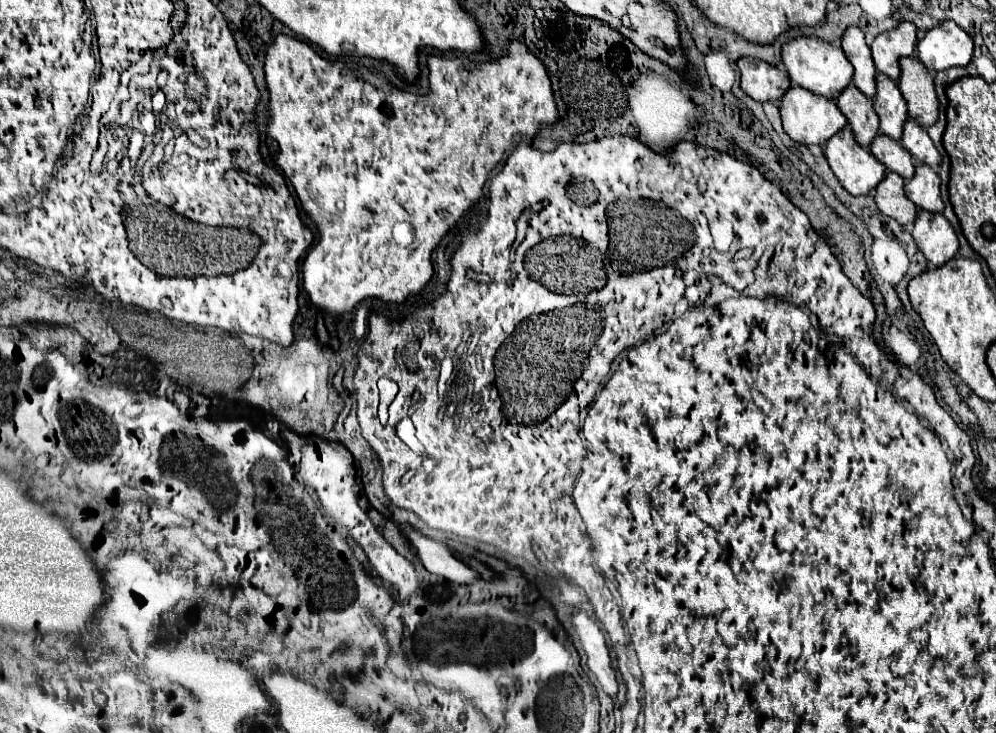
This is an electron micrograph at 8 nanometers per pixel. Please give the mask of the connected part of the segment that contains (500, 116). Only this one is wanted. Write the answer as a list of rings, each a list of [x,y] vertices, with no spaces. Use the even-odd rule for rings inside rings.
[[[290,35],[274,37],[274,45],[266,49],[264,73],[266,73],[266,87],[270,93],[268,101],[268,125],[266,125],[266,145],[272,155],[276,155],[276,165],[284,173],[284,177],[292,183],[296,197],[300,199],[304,215],[314,223],[320,243],[312,245],[306,259],[304,259],[304,277],[302,287],[312,299],[312,303],[332,315],[346,315],[352,313],[360,301],[374,297],[386,303],[404,303],[410,295],[418,295],[430,283],[434,275],[432,267],[432,251],[440,245],[440,241],[450,233],[450,229],[464,217],[464,213],[474,207],[482,199],[482,189],[488,181],[490,171],[502,161],[504,151],[510,147],[514,135],[526,135],[534,139],[542,127],[552,127],[560,121],[560,111],[554,101],[552,83],[544,63],[530,53],[526,43],[518,39],[510,39],[502,57],[486,61],[486,63],[472,63],[470,59],[460,57],[434,57],[428,55],[428,71],[430,71],[430,89],[426,95],[416,95],[410,91],[402,91],[398,87],[376,87],[370,81],[358,77],[352,69],[348,69],[340,61],[328,61],[320,57],[308,43],[294,39]]]

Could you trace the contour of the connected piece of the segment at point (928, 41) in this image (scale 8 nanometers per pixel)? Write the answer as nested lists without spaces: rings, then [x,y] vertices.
[[[942,21],[938,23],[934,29],[928,29],[926,35],[922,39],[918,39],[916,43],[916,53],[918,59],[926,65],[926,69],[930,71],[942,71],[954,65],[968,65],[972,59],[972,51],[974,51],[974,41],[970,35],[964,33],[964,29],[960,29],[954,21]]]

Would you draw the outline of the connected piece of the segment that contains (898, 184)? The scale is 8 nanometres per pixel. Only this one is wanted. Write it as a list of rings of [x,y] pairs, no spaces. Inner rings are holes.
[[[886,173],[884,181],[876,187],[876,205],[878,209],[896,219],[900,225],[910,225],[916,219],[916,205],[904,195],[904,181],[896,173]]]

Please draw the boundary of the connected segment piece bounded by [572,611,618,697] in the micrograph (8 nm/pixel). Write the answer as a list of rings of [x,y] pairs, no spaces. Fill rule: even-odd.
[[[584,611],[572,613],[572,627],[576,629],[580,643],[586,651],[588,669],[596,675],[602,689],[610,697],[616,697],[618,683],[616,683],[616,677],[614,677],[614,669],[610,667],[610,655],[608,655],[608,647],[606,647],[602,631]]]

